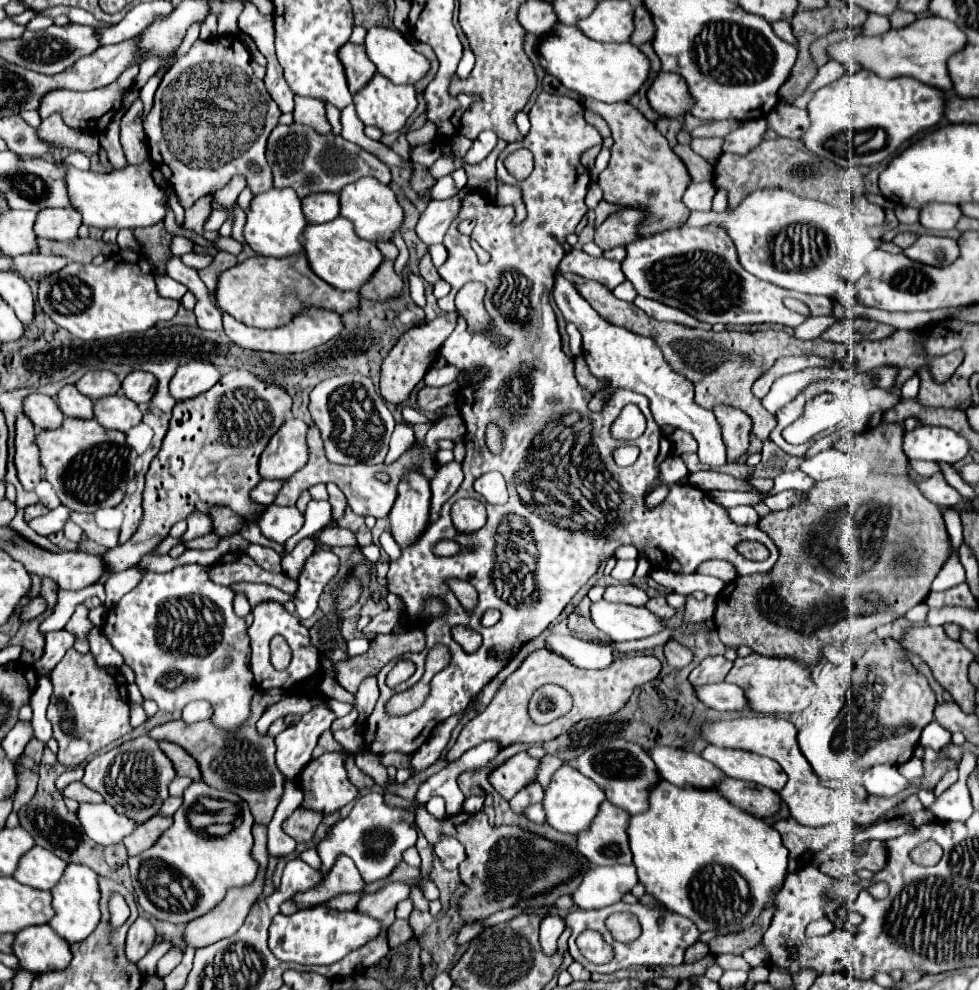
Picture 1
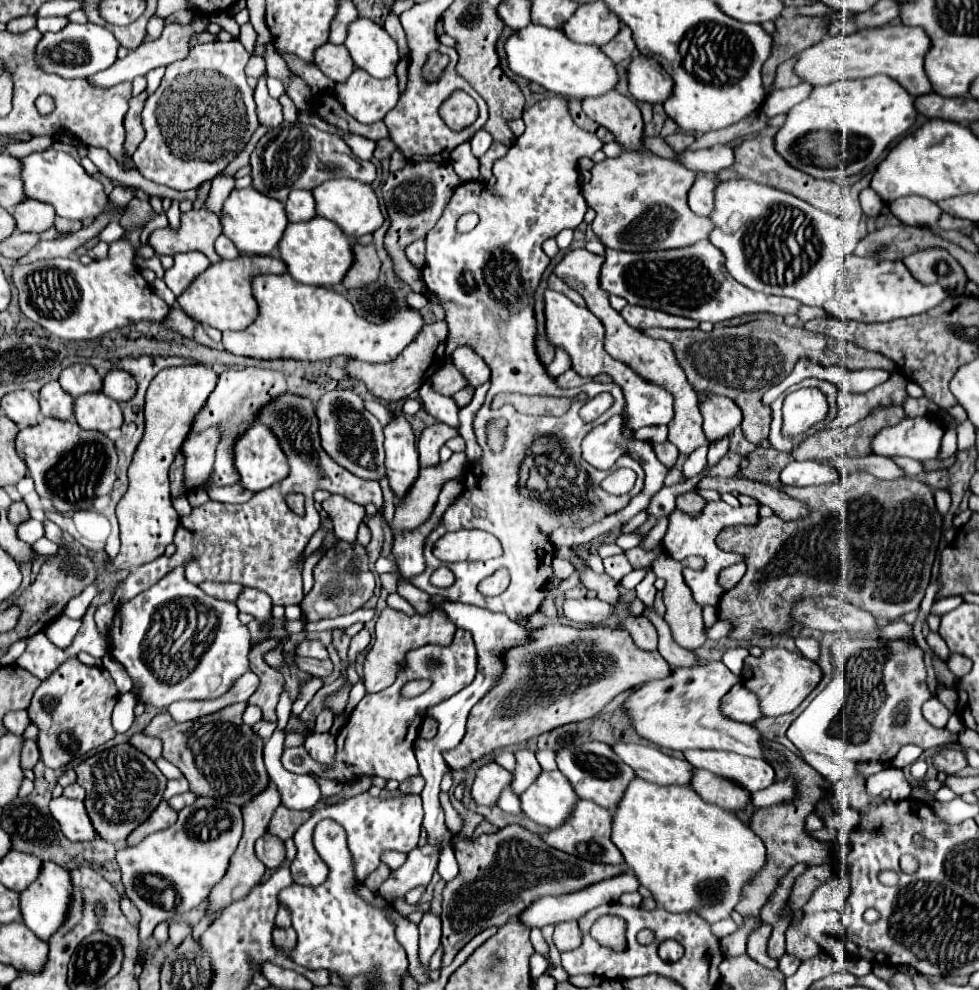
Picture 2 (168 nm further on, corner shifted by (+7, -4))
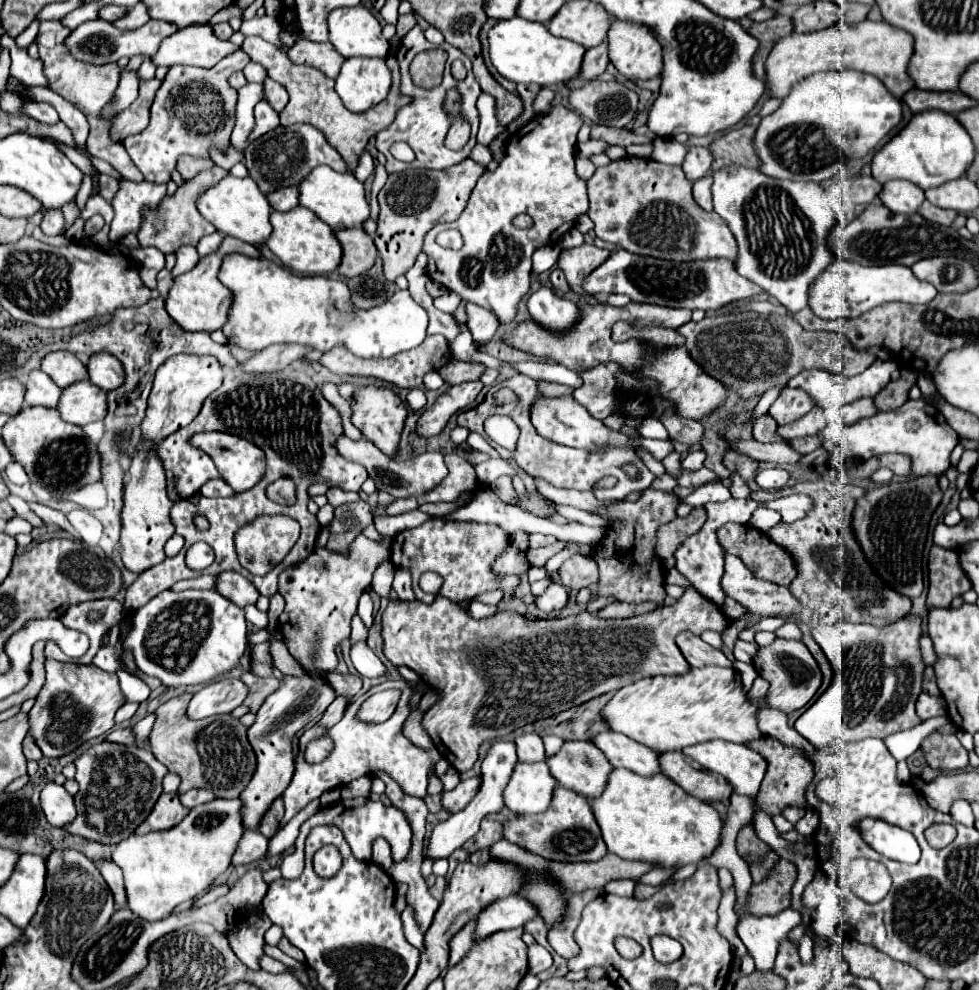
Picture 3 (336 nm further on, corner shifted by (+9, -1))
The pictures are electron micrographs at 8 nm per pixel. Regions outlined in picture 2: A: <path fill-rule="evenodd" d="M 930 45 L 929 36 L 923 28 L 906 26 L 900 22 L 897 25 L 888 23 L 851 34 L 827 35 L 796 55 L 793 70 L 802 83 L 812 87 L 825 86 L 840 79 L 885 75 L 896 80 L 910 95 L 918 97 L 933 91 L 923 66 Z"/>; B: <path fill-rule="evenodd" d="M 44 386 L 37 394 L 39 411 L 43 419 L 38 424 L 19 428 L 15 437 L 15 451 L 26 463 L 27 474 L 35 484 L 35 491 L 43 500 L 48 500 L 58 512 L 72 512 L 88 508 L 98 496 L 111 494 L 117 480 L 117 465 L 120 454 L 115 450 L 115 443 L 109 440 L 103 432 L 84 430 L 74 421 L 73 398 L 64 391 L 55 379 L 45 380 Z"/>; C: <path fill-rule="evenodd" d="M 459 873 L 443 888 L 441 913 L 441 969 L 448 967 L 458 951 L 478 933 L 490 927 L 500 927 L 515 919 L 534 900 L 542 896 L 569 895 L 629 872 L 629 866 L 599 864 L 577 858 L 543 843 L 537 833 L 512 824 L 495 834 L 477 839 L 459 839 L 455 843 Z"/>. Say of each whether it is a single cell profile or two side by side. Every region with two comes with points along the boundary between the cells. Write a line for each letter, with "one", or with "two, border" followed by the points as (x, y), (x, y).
A: one
B: two, border (43, 417), (53, 416), (59, 419), (73, 420)
C: one

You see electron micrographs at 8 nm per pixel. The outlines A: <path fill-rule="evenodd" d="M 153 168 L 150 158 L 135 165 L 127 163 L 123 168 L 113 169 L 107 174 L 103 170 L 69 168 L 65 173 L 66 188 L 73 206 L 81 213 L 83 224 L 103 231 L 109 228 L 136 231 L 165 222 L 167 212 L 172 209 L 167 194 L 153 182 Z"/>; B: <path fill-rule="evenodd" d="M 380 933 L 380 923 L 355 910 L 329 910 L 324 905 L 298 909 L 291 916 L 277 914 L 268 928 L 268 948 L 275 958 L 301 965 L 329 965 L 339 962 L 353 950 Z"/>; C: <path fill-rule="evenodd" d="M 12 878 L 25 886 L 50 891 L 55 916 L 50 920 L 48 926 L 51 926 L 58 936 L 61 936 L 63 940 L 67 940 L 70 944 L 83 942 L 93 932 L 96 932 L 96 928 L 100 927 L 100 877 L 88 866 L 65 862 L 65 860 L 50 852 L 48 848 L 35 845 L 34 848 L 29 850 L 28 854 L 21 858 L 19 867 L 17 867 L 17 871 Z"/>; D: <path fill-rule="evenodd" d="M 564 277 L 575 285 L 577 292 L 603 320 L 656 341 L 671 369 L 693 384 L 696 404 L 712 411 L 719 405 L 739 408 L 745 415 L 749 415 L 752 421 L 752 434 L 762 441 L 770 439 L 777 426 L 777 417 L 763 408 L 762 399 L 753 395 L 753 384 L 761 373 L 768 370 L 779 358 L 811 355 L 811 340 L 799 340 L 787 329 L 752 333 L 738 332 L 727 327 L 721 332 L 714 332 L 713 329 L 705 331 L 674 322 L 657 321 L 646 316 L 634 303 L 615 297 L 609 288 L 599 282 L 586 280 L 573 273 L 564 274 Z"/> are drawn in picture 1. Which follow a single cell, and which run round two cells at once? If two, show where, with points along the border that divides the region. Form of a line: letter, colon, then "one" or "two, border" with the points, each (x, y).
A: one
B: one
C: two, border (68, 863), (63, 875), (50, 891)
D: one

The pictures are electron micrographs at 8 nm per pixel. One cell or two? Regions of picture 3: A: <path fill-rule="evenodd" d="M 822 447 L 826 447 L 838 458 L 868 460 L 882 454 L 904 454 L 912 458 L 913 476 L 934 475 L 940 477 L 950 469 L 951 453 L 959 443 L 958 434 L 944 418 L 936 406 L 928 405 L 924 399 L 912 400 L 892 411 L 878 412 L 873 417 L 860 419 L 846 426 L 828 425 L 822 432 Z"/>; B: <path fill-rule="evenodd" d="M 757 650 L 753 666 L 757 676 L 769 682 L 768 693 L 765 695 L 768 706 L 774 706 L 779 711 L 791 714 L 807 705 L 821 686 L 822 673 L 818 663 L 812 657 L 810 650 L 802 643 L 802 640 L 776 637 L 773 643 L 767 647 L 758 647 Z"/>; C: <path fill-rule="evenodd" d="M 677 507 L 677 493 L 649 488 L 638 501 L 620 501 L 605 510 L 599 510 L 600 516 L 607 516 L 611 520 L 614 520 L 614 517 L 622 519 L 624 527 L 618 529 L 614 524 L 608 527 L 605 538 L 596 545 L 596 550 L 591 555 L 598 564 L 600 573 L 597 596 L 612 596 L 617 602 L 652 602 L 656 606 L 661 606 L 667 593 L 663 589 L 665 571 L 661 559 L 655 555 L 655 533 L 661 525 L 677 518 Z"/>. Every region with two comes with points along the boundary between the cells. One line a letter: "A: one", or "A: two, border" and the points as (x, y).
A: one
B: one
C: one

